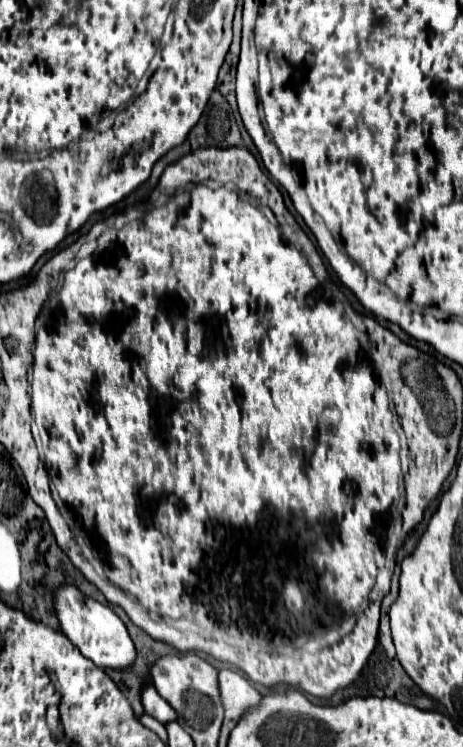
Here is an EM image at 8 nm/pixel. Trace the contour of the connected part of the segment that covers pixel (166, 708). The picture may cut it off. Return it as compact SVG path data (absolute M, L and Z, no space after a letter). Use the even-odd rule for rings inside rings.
M146 682L142 688L142 706L144 706L146 714L150 714L152 718L156 718L162 724L176 720L174 708L170 708L170 704L166 704L166 700L162 700L162 696L158 696L156 688L150 682Z

